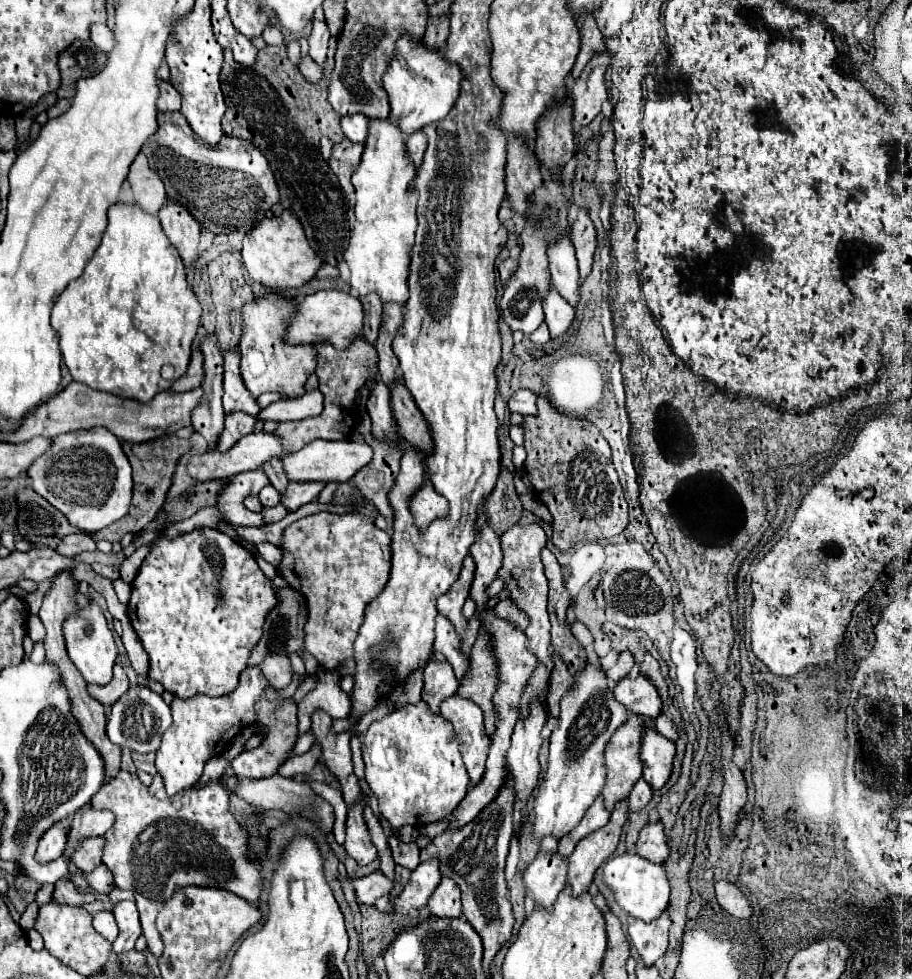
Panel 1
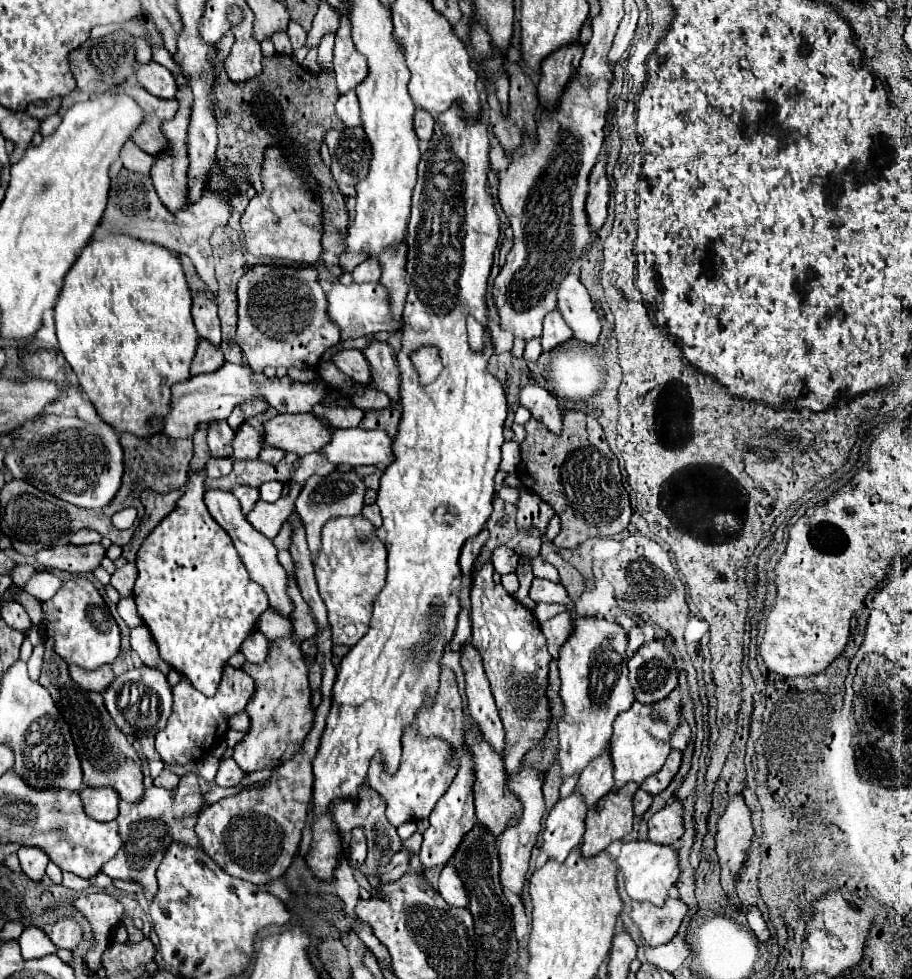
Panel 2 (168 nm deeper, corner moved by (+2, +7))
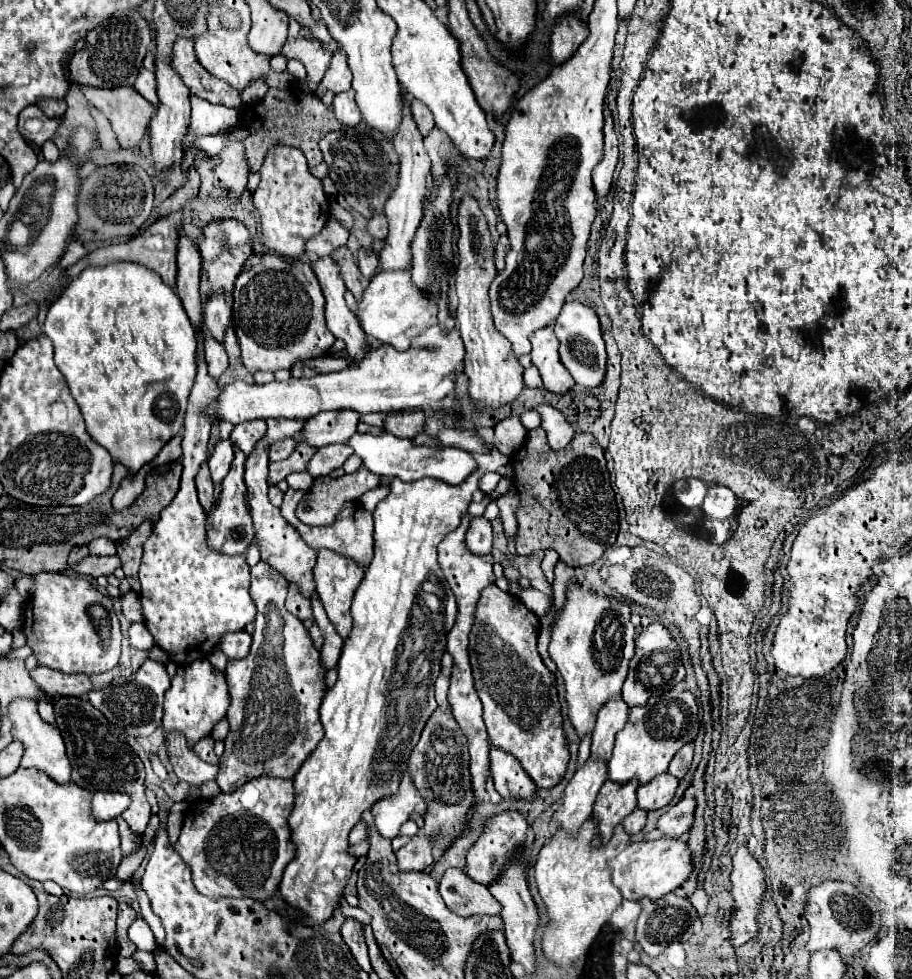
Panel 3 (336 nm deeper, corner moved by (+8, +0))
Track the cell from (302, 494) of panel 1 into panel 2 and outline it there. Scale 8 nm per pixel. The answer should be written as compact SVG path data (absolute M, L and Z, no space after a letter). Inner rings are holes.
M319 452L301 456L291 470L291 482L303 486L311 476L329 476L335 470L333 464L329 464L325 458L321 458Z

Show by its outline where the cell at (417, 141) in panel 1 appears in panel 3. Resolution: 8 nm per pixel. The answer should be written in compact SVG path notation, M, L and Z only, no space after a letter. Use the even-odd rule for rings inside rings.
M411 101L411 111L413 111L413 117L415 117L415 121L417 121L417 127L419 127L419 131L423 133L423 135L427 135L433 127L435 127L435 123L433 123L433 117L431 117L431 111L427 109L427 105L423 105L421 101Z

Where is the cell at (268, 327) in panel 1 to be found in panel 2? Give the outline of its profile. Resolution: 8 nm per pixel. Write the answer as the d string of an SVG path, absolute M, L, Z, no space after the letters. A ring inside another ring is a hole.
M253 266L237 286L237 344L255 374L267 366L307 370L317 368L325 350L339 342L339 332L327 318L327 298L317 282L315 268Z

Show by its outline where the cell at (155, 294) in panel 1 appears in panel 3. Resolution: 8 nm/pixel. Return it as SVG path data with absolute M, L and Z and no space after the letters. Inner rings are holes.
M129 261L109 263L107 267L87 267L71 281L61 297L51 303L43 333L53 341L55 363L81 407L89 435L111 453L115 463L127 467L129 477L151 463L163 445L181 433L187 399L195 381L195 329L177 293L167 287L157 273ZM165 397L171 399L171 413L157 413L159 399Z

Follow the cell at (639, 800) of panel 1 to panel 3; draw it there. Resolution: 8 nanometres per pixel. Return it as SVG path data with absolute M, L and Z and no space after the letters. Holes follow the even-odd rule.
M635 809L627 819L623 819L623 827L627 835L637 835L643 829L645 819L647 819L647 813L643 809Z

